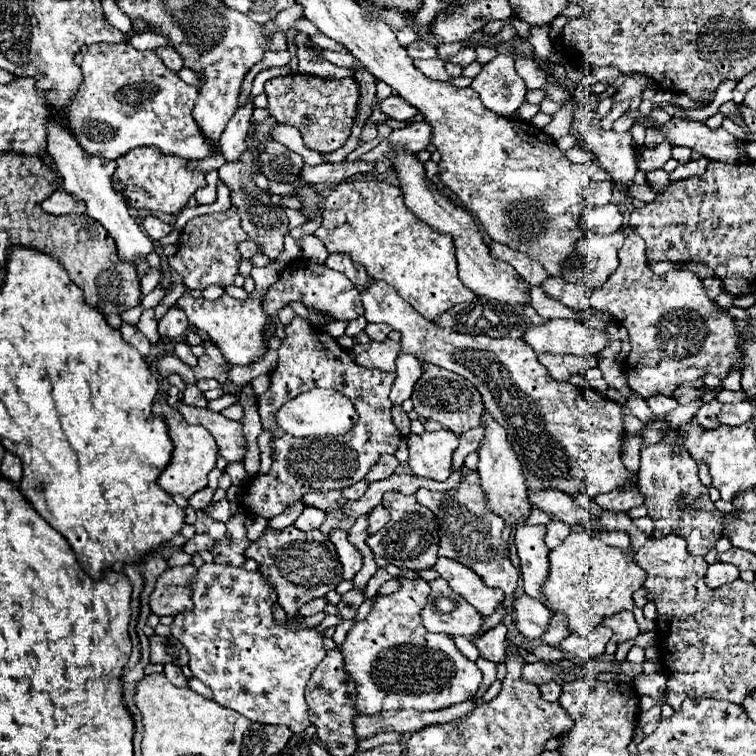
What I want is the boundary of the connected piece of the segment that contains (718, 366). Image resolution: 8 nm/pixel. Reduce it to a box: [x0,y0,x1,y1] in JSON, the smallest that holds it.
[591,257,743,397]

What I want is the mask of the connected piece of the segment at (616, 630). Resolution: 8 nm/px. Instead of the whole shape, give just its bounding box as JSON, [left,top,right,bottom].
[603,611,639,643]

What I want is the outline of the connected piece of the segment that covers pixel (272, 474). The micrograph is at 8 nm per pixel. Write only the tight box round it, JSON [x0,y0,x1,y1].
[239,315,401,519]

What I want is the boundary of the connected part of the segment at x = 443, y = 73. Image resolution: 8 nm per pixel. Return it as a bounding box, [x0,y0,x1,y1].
[413,59,449,81]

